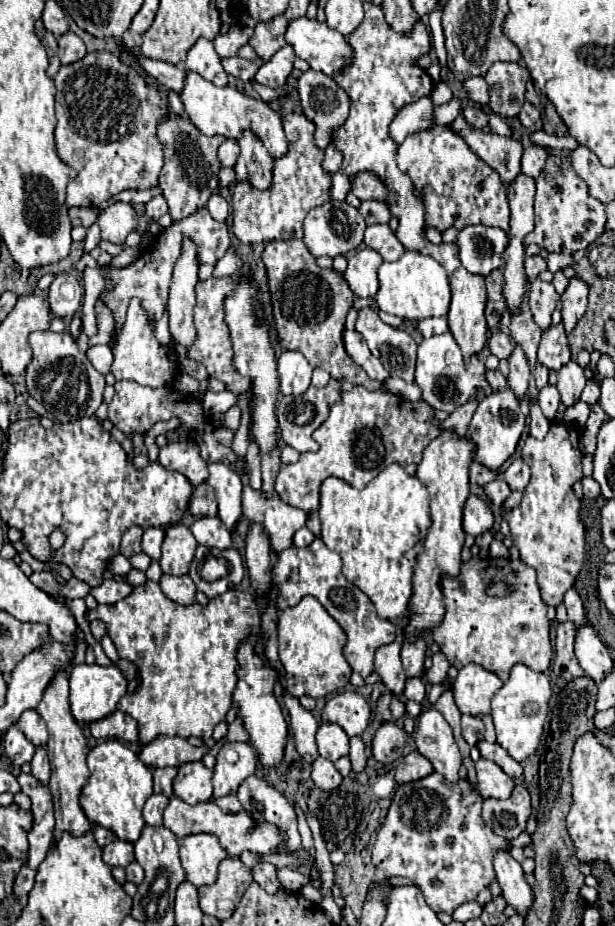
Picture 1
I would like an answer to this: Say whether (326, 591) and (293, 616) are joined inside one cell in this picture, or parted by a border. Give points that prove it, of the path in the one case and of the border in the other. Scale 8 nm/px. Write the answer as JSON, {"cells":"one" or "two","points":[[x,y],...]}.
{"cells":"two","points":[[280,611],[288,609],[288,607],[294,607],[304,597],[314,597],[340,624],[340,627],[344,629],[347,635],[346,645]]}

